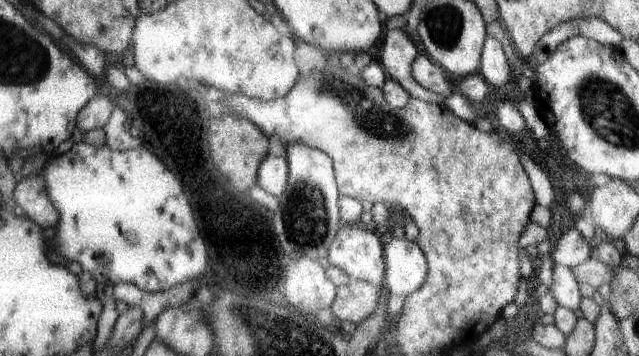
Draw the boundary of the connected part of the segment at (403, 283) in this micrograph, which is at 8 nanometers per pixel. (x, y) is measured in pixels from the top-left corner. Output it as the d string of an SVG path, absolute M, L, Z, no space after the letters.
M386 236L387 282L392 296L406 299L426 281L426 259L416 243Z

